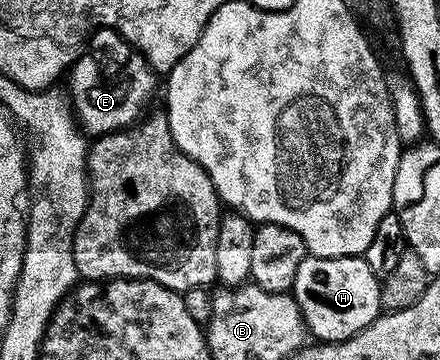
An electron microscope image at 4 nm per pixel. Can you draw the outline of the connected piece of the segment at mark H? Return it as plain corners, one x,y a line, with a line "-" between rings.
305,256
290,290
295,297
308,332
317,342
344,341
362,331
375,317
380,316
381,278
358,257

